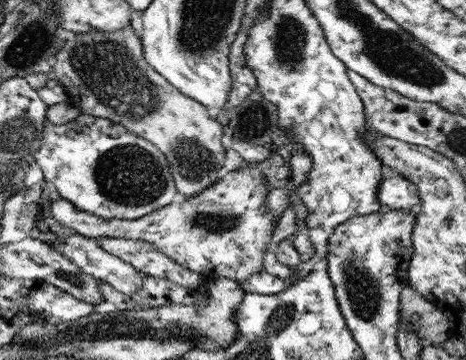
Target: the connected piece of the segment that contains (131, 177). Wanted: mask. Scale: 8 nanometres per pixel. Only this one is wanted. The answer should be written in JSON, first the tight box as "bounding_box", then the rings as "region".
{"bounding_box":[35,113,177,220],"region":[[[80,113],[77,121],[52,125],[47,119],[41,146],[35,154],[45,180],[74,207],[87,214],[107,220],[136,220],[173,203],[177,188],[166,156],[148,140],[129,132],[125,127],[107,119]]]}

